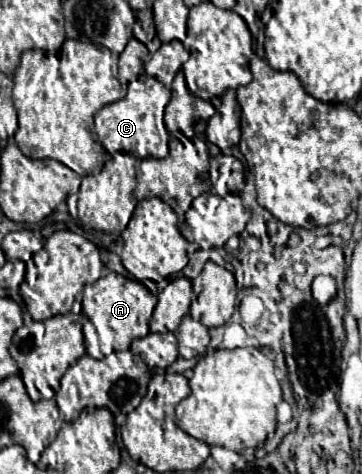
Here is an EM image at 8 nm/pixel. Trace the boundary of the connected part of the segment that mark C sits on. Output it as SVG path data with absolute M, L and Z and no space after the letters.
M142 74L129 84L127 96L103 106L94 118L94 130L101 146L109 152L127 152L135 158L165 158L169 155L170 134L164 123L164 112L171 98L170 90L161 82Z

